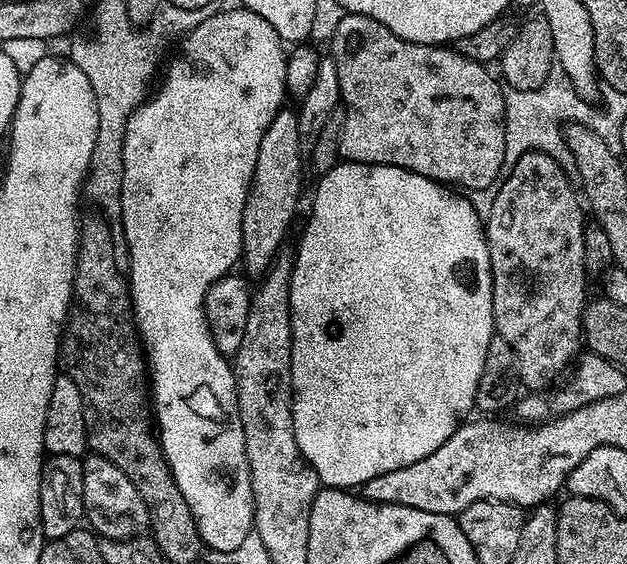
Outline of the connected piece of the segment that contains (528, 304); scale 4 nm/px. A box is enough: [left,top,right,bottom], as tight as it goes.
[484,150,588,390]

